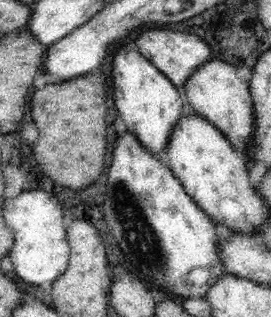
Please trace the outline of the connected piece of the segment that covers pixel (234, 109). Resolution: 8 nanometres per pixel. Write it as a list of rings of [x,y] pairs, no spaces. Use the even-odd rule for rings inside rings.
[[[208,58],[190,78],[184,82],[188,102],[196,114],[218,127],[230,144],[246,154],[251,132],[254,131],[254,107],[251,104],[250,83],[241,81],[236,74],[236,67],[218,58]]]

